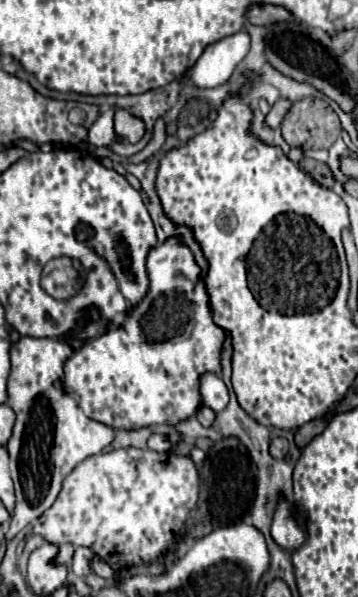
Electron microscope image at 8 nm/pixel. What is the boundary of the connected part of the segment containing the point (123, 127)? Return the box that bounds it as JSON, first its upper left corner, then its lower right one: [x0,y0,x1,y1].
[114,109,144,143]

